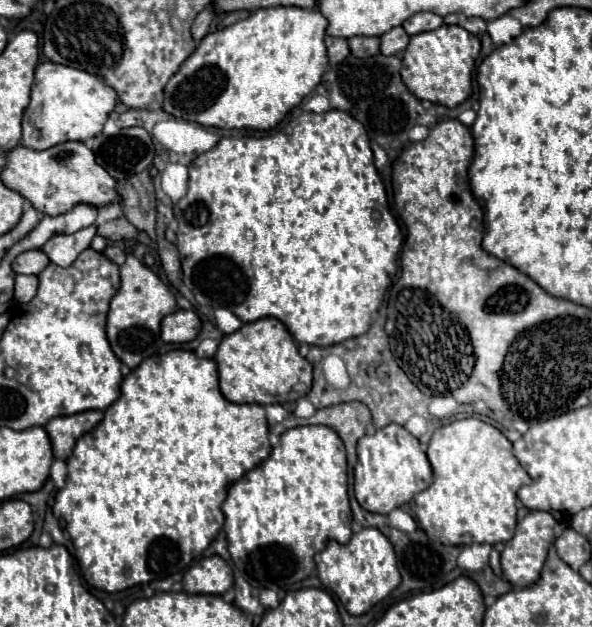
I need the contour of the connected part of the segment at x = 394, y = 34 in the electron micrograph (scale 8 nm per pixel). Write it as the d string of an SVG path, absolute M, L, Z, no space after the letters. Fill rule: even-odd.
M394 27L380 37L380 53L382 55L396 55L406 49L408 41L410 41L410 37L406 35L406 31L402 27Z

